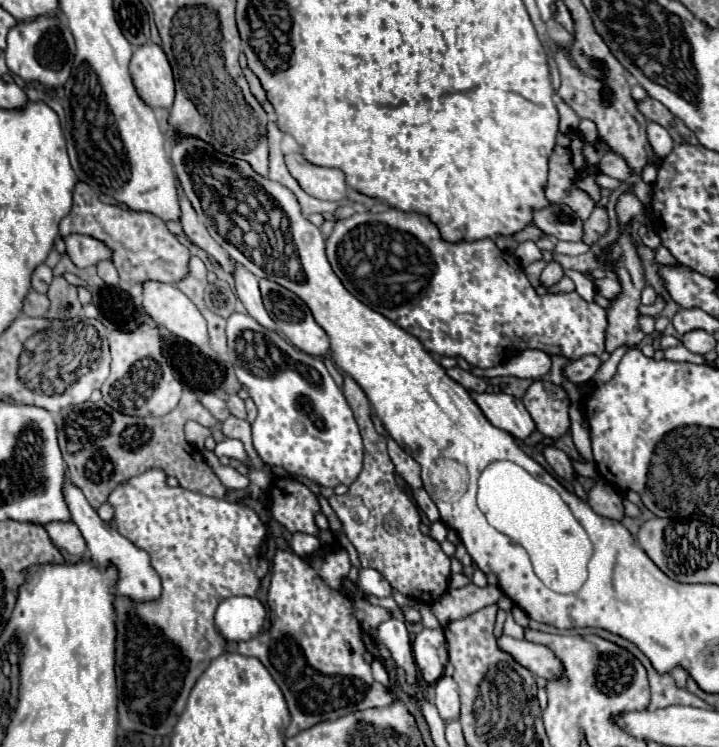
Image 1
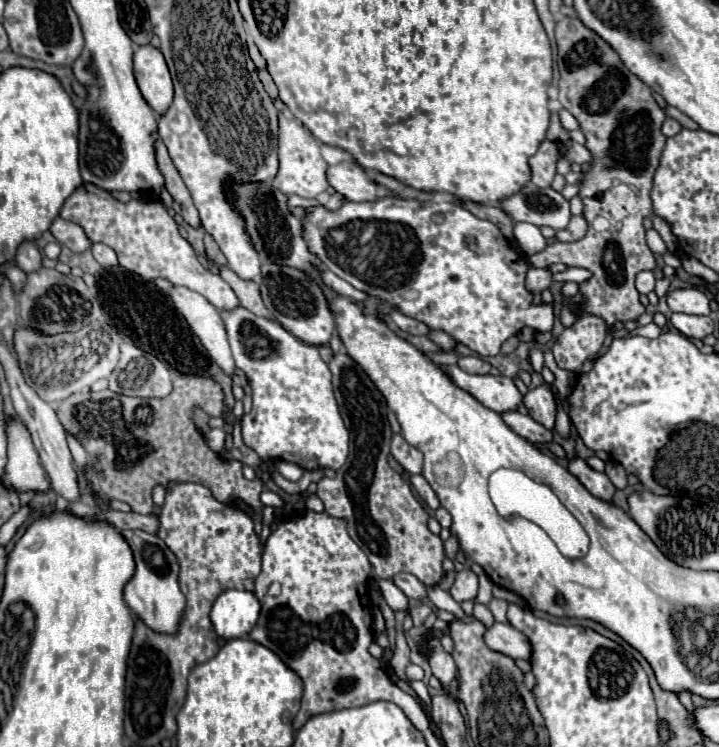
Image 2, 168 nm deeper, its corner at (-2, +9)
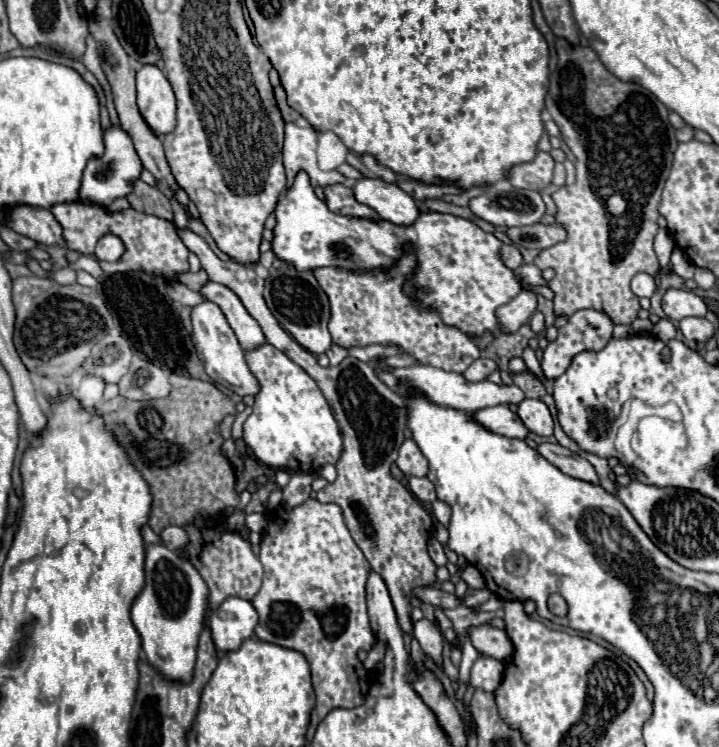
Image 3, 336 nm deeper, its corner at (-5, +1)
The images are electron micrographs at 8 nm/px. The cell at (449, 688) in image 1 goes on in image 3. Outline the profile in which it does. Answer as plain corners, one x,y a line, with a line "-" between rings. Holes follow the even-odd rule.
430,620
414,622
414,636
418,638
424,654
428,654
434,660
434,664
442,668
442,644
444,644
444,638
442,638
442,632
436,628
436,624
430,622

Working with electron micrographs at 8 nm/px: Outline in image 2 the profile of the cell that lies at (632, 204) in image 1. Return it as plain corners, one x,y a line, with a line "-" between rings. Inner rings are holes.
561,18
555,26
555,40
559,48
559,96
557,100
565,110
569,110
577,122
579,130
585,134
585,148
591,152
591,168
583,172
579,180
579,198
583,202
583,218
587,222
587,234
575,242
549,242
541,252
529,256
529,262
553,264
563,262
565,266
587,268
591,278
579,284
579,294
583,296
583,304
579,306
563,306
559,320
563,326
575,322
579,312
595,314
603,318
609,326
617,320
629,322
637,320
645,306
639,302
639,292
635,288
635,276
641,270
655,270
655,256
645,244
645,216
653,216
649,192
653,188
653,174
661,160
661,150
665,148
665,134
661,132
661,122
665,122
665,112
653,98
653,92
647,84
643,84
635,74
631,74
625,64
619,60
617,52
593,30
585,28
585,24
577,18

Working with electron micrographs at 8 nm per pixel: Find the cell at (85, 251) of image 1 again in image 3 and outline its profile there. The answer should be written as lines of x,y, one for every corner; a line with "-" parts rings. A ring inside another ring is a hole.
18,206
10,210
10,214
6,216
6,222
8,226
12,226
12,230
32,238
38,244
66,246
66,240
62,236
62,226
58,224
58,220
50,210

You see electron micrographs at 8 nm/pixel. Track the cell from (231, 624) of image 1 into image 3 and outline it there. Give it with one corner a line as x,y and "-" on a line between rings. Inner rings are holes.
228,598
210,616
210,632
218,650
238,650
240,644
252,638
258,624
258,612
244,598

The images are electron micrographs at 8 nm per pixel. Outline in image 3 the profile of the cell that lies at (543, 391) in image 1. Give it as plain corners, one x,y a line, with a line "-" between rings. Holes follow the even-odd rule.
524,398
518,404
518,416
528,426
530,432
534,432
538,436
552,436
552,432
554,432
554,420
550,416
548,406
542,400

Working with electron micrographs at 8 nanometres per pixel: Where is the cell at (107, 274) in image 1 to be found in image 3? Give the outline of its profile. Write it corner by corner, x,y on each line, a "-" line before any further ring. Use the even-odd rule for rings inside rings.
106,234
104,238
100,238
94,256
96,256
98,260
116,262
122,252
124,252
124,244
120,242
120,238
116,238
116,236
112,236
112,234

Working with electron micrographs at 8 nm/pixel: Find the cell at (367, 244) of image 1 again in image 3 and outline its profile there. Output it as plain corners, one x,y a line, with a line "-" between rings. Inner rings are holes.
304,172
296,176
292,188
286,192
286,202
280,202
274,214
274,254
296,270
334,266
354,274
376,270
388,272
406,254
404,244
410,244
416,254
416,268
408,288
416,290
418,306
434,310
444,324
454,326
476,340
480,340
484,332
500,336
502,328
496,310
508,304
522,288
514,272
502,262
502,242
474,222
452,214
432,210
422,212
410,226
334,214
316,198

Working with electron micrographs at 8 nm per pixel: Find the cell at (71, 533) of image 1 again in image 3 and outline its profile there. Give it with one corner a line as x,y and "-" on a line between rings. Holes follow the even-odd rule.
166,526
162,532
160,532
160,538
162,538
162,544
170,550
182,550
188,542
188,534
180,528
180,526

